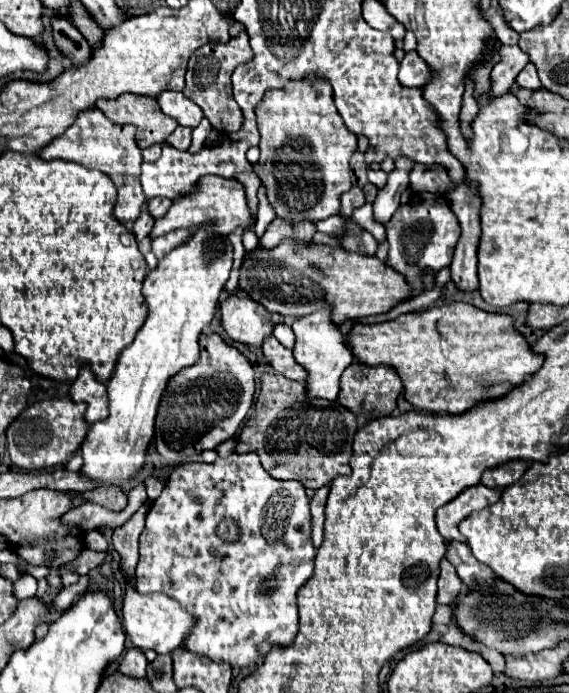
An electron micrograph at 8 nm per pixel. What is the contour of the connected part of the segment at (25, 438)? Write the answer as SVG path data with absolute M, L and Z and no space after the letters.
M70 398L34 402L6 430L12 462L22 470L46 470L66 464L70 456L80 448L90 430L90 424L86 422L84 414L86 404L78 404Z

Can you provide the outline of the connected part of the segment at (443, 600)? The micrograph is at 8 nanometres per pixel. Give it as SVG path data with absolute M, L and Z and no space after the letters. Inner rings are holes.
M444 558L440 562L440 578L438 578L438 604L452 604L462 588L462 580L458 578L454 566Z

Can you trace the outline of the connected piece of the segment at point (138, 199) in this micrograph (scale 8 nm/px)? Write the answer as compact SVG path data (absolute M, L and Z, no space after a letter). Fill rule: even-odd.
M90 108L90 110L84 110L82 114L78 114L78 118L70 126L70 130L66 130L62 136L54 138L46 148L42 148L40 156L44 160L52 160L52 158L70 160L84 168L96 168L96 170L108 174L118 190L118 202L114 208L114 216L122 224L132 224L140 216L140 212L146 204L146 196L144 196L144 190L140 184L140 166L142 166L140 152L142 150L136 146L134 134L136 134L136 126L112 124L98 108Z

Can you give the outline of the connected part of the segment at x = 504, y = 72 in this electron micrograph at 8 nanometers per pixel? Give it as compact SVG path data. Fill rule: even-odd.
M500 46L498 56L500 60L490 72L490 90L478 96L480 104L490 102L498 94L506 94L514 86L520 70L528 64L528 56L518 46Z

